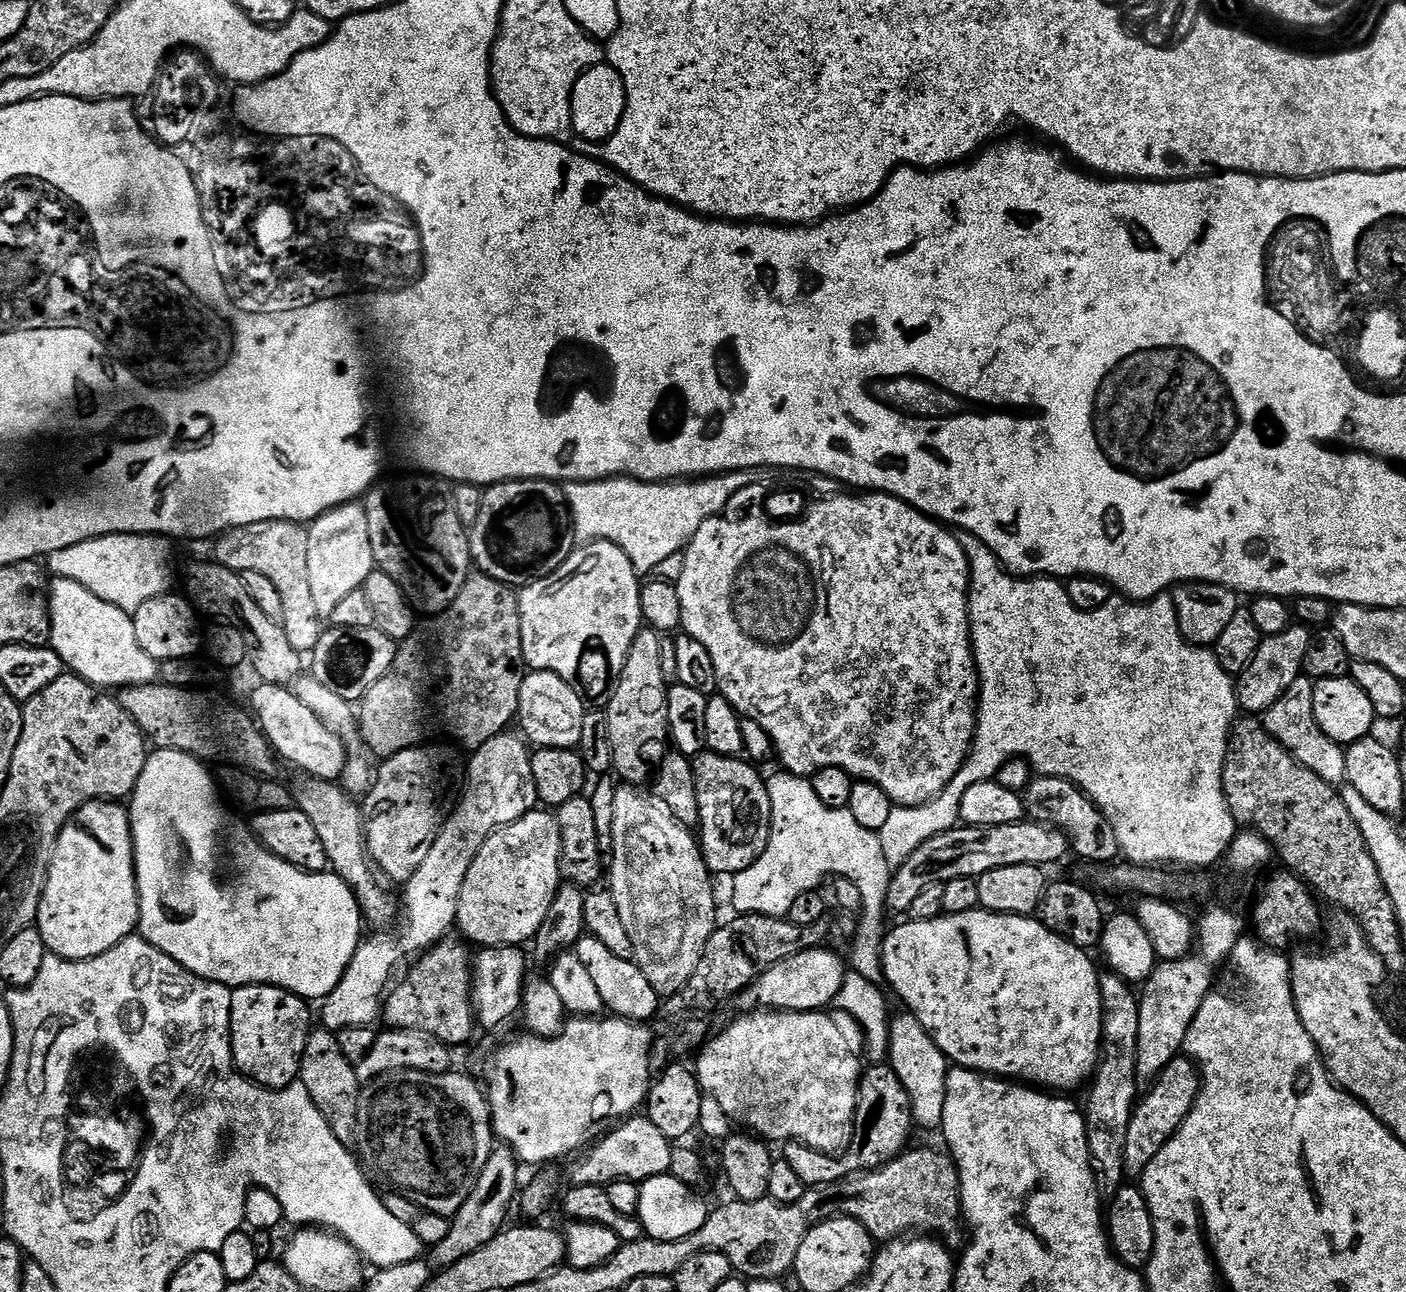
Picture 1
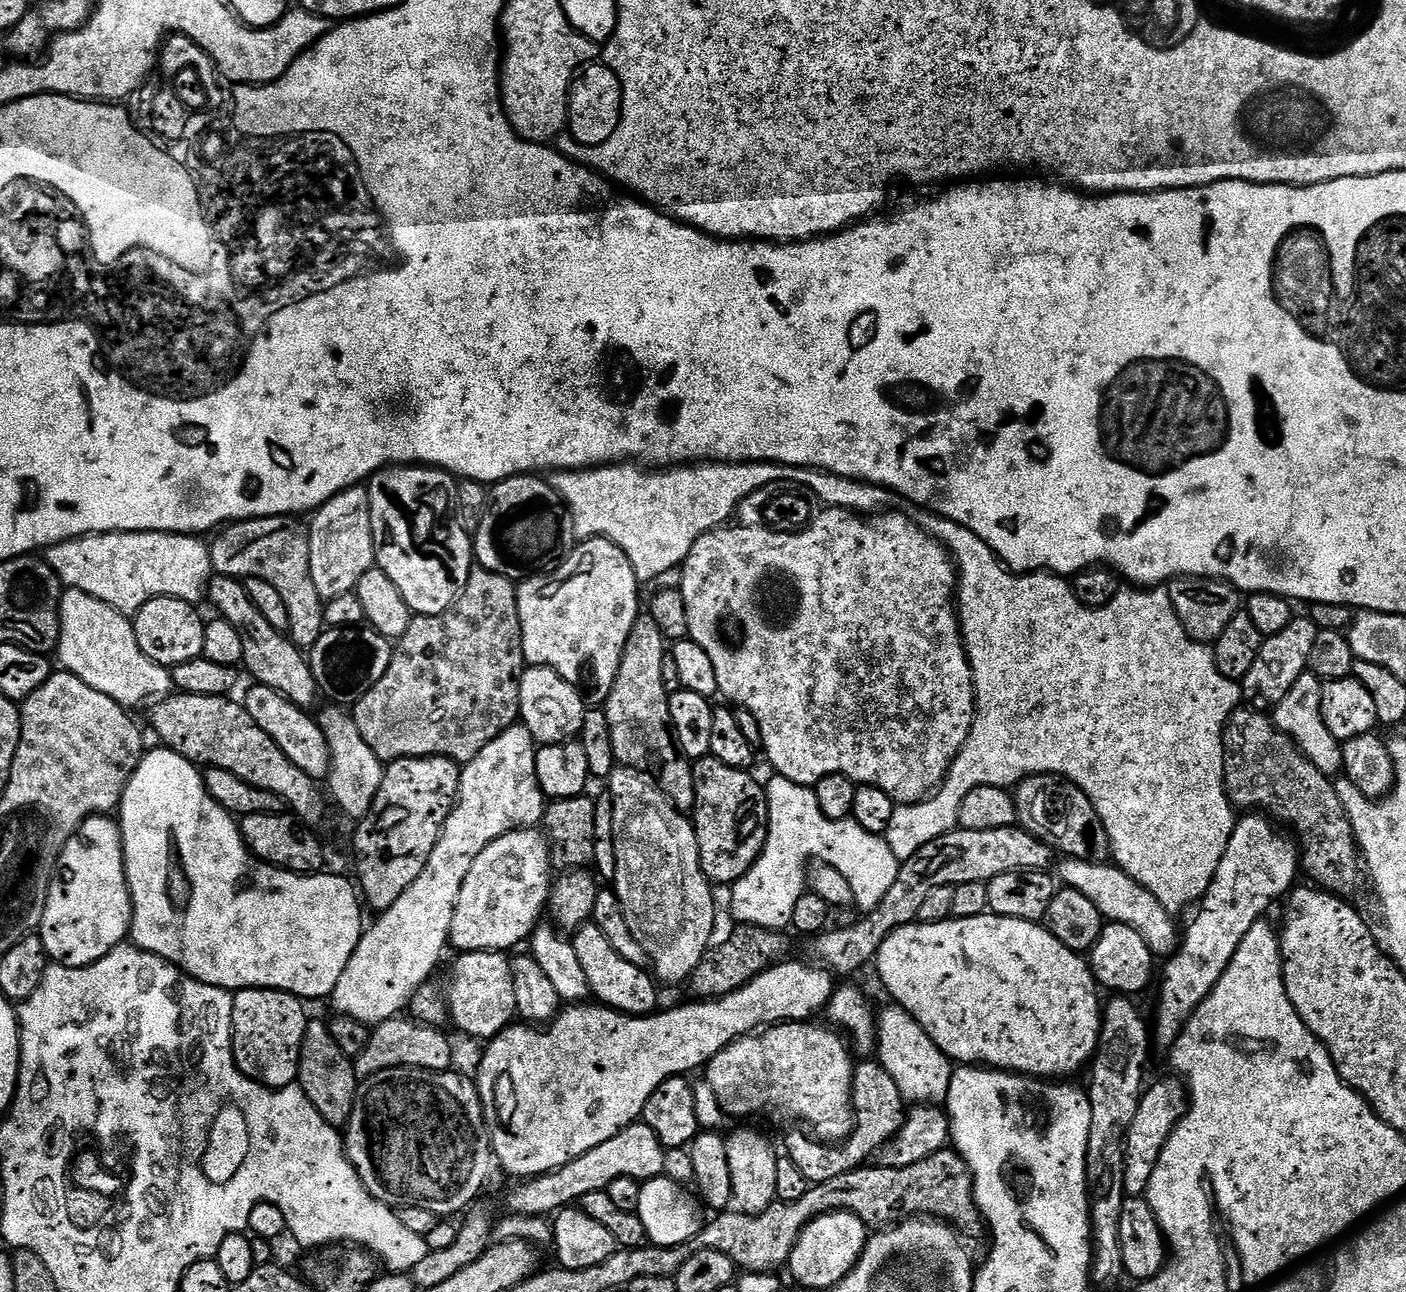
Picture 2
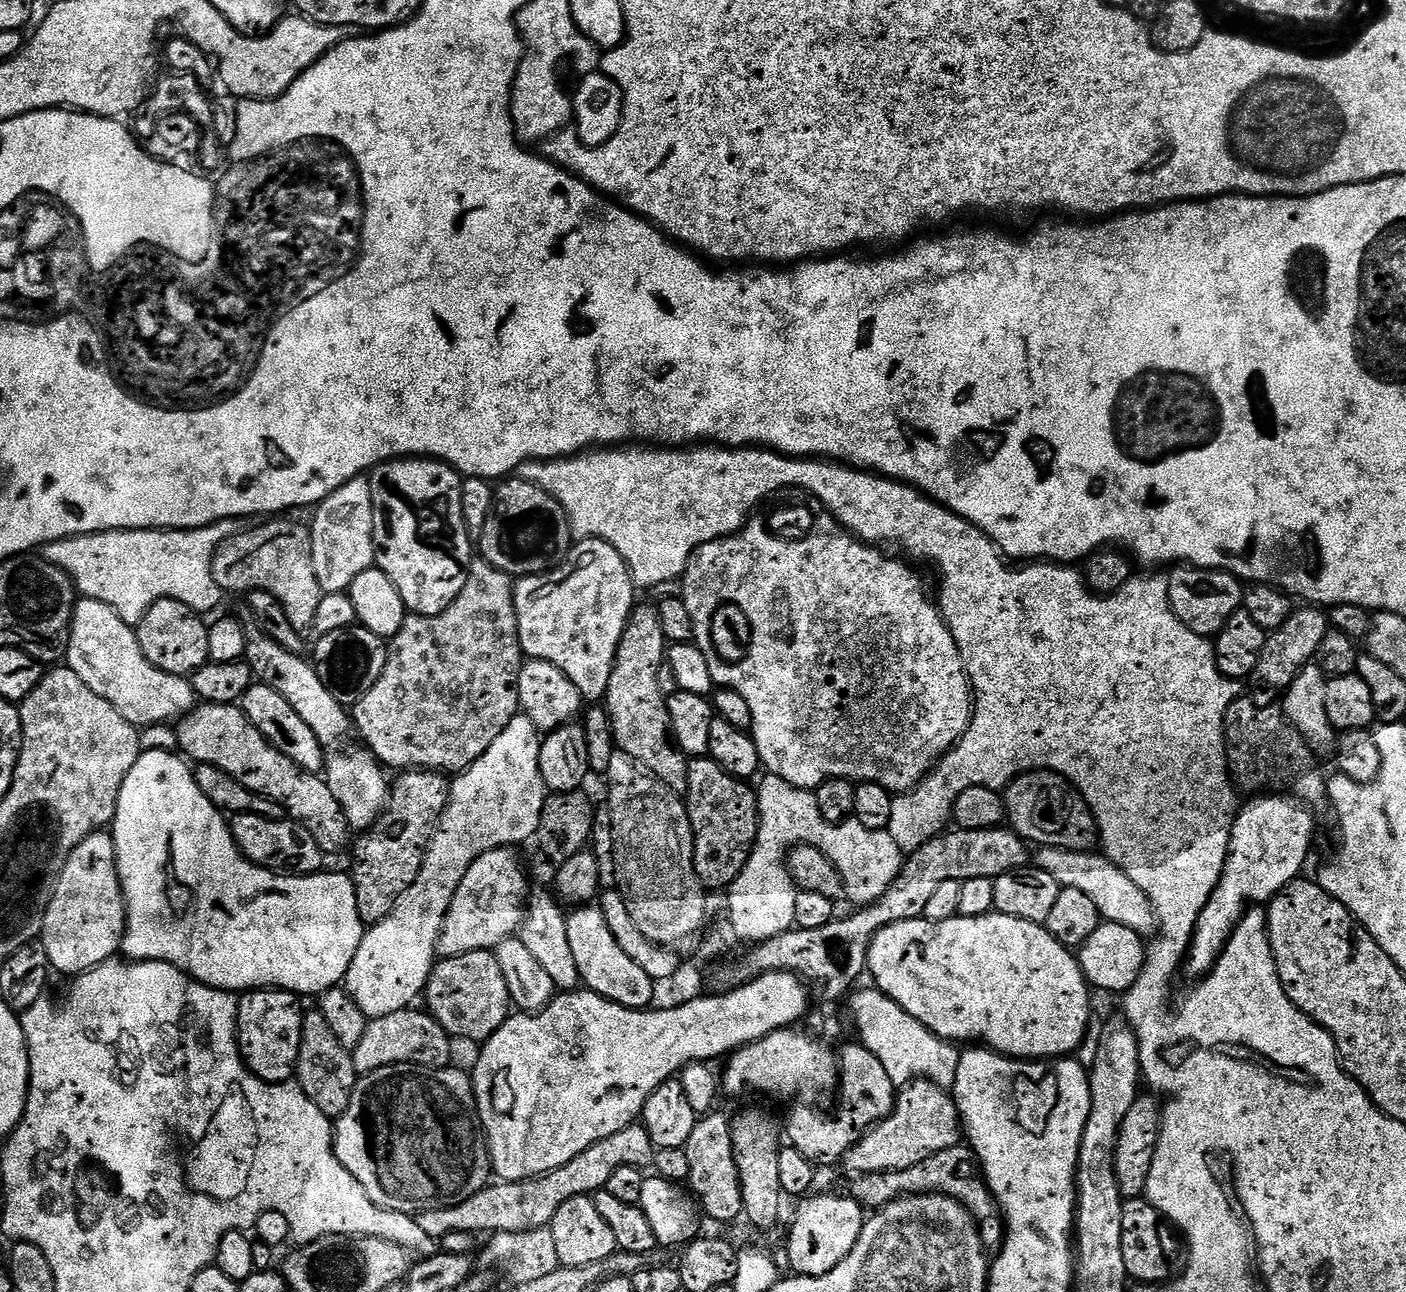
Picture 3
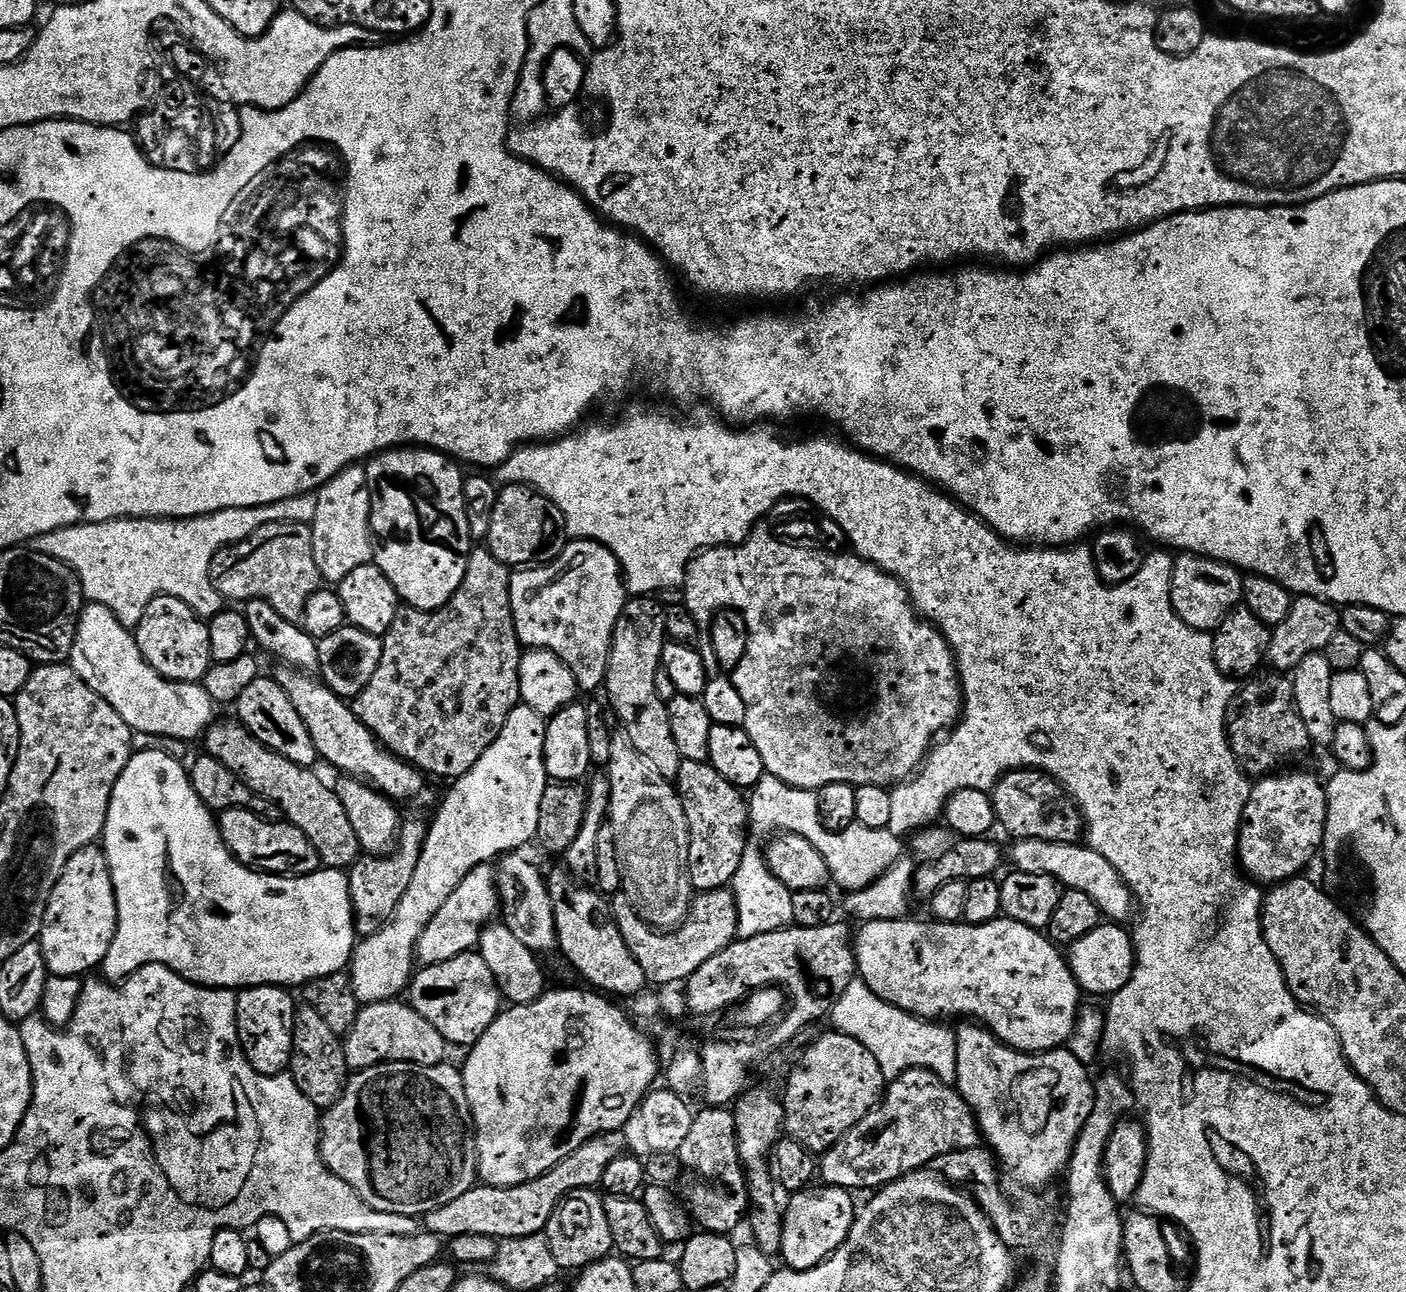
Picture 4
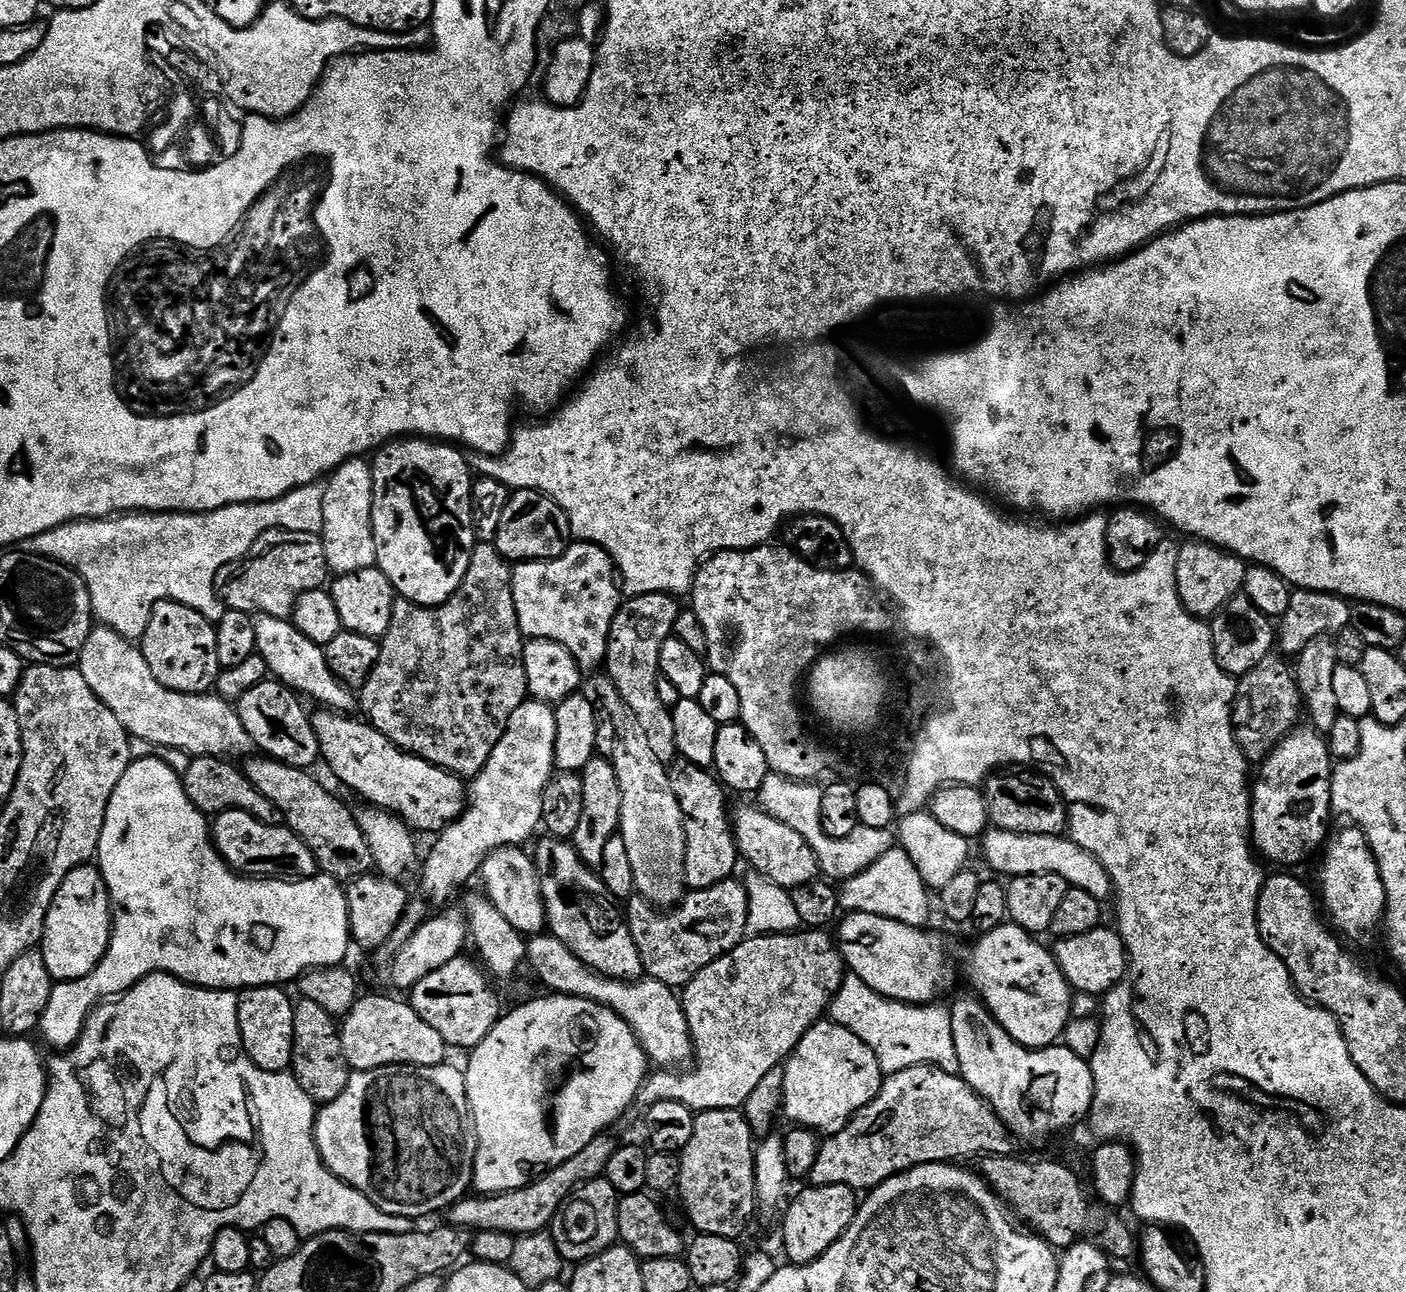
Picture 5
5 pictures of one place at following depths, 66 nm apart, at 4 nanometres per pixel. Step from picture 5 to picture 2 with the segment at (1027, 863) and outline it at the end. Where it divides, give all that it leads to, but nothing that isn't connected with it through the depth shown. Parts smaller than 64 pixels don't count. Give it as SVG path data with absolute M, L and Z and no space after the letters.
M1064 858L1061 861L1059 879L1061 881L1064 879L1063 883L1069 888L1082 890L1082 894L1086 894L1098 906L1105 921L1126 924L1138 930L1142 938L1146 938L1153 957L1167 958L1180 947L1182 932L1181 929L1176 929L1177 917L1168 912L1166 906L1162 906L1162 902L1158 902L1158 898L1150 894L1150 890L1146 890L1137 880L1130 878L1130 874L1126 874L1123 868L1112 862L1099 864L1071 858Z

